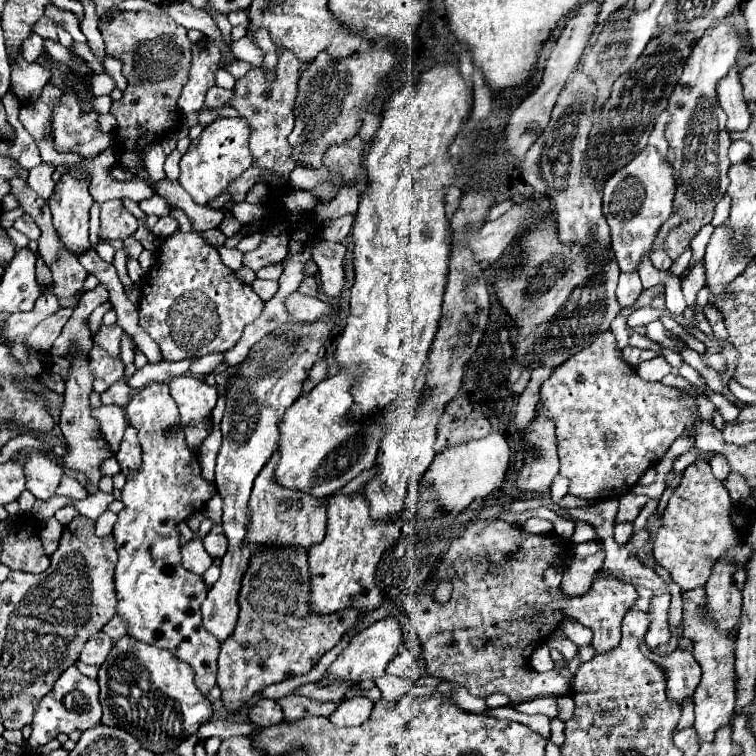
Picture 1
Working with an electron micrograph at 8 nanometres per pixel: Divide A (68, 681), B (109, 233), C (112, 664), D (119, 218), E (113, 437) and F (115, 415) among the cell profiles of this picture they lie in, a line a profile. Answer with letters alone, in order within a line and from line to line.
A
B D
C
E F

